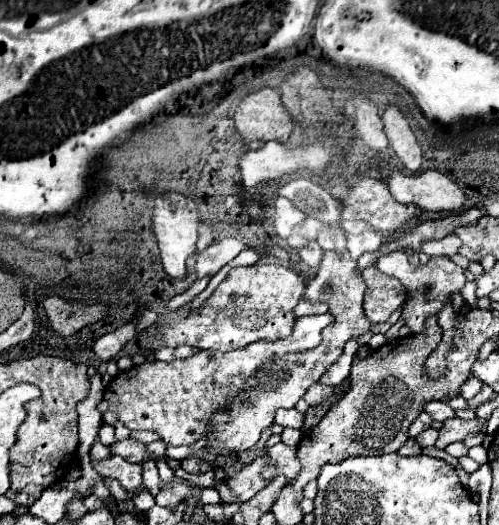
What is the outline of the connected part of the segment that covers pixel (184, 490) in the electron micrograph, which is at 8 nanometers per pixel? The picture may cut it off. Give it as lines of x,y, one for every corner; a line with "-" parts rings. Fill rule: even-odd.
177,479
173,483
169,483
167,487
163,487
159,493
157,493
157,505
161,507
173,507
177,505
179,501
183,501
185,497
192,494
192,488
187,484
185,480

